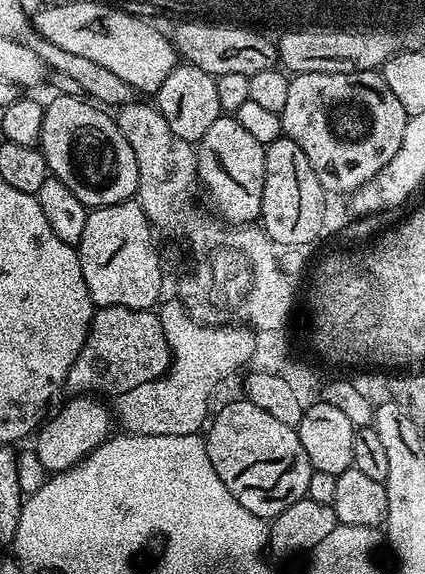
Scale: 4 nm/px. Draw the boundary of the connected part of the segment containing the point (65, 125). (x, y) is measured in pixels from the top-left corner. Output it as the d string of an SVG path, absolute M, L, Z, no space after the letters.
M54 96L53 102L45 105L43 115L43 131L41 132L40 151L47 159L49 171L52 176L57 177L79 199L86 207L96 207L99 205L114 205L130 200L137 192L137 180L139 179L139 167L135 163L135 151L131 151L131 143L119 131L116 120L109 117L104 108L98 107L92 100L76 97Z

